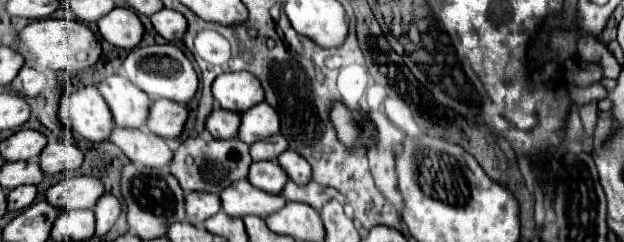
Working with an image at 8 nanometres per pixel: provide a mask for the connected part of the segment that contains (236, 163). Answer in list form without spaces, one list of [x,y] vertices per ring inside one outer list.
[[[210,140],[202,146],[202,150],[198,154],[188,154],[186,158],[184,156],[180,158],[174,154],[170,172],[178,178],[182,190],[186,190],[186,192],[202,190],[202,192],[220,194],[220,190],[224,190],[232,182],[246,178],[250,164],[252,164],[252,160],[248,154],[248,144],[244,144],[240,140]]]

